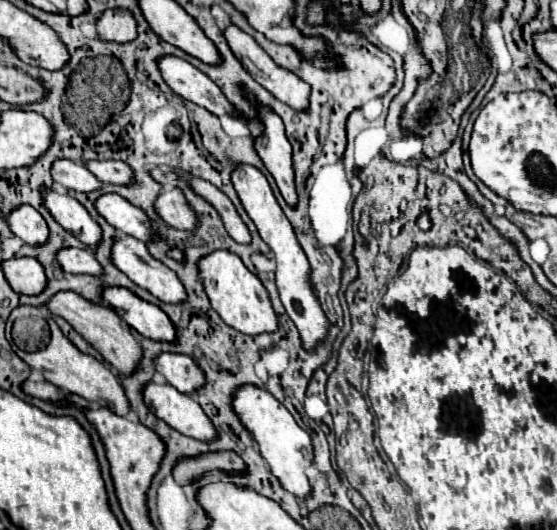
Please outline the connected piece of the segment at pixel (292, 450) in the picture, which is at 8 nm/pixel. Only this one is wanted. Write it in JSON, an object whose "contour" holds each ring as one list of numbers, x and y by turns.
{"contour":[[256,386,240,388,234,394,232,406,234,406,234,412,238,412,242,424,246,424,246,428,254,436,260,454,270,464,270,470,280,480,280,484,294,496,308,498,312,494,312,486,306,476,306,468,312,466,312,460,314,460,312,436,298,426,298,422,286,410,284,404,280,404,270,392,262,388,256,388]]}

